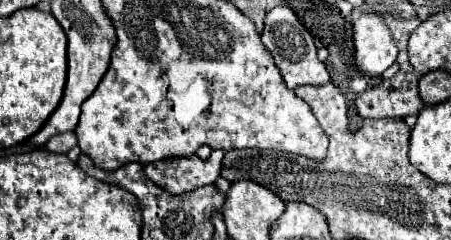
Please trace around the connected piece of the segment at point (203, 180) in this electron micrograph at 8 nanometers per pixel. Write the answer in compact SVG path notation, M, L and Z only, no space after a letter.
M225 150L211 152L211 158L167 158L161 162L145 164L145 174L169 194L185 194L205 184L213 184L221 174L221 160Z

